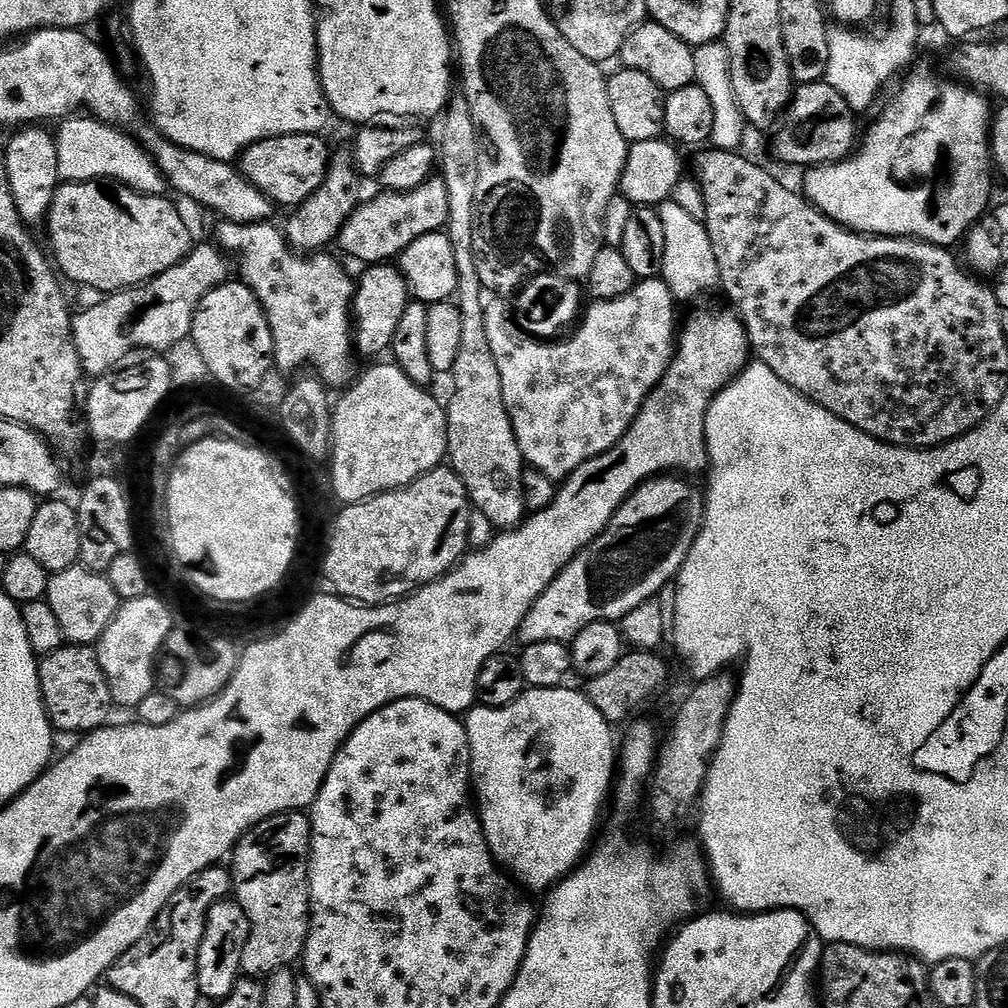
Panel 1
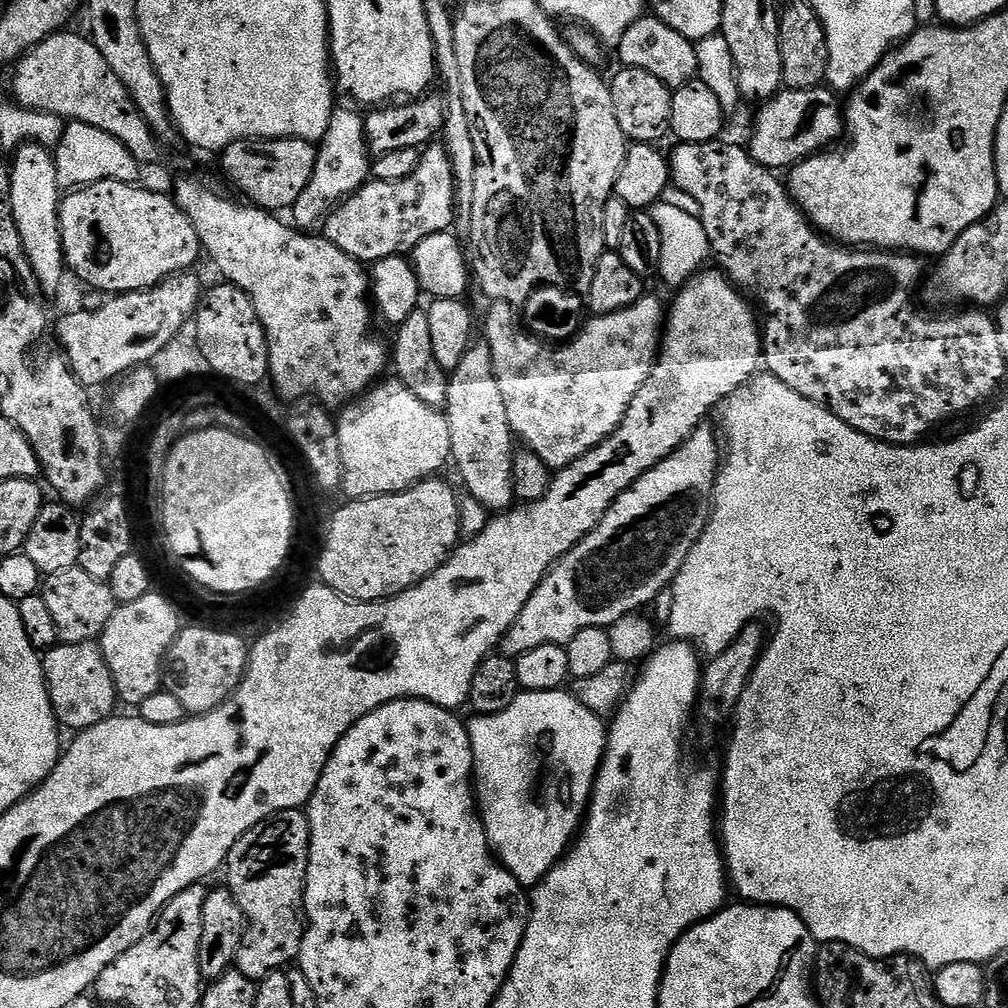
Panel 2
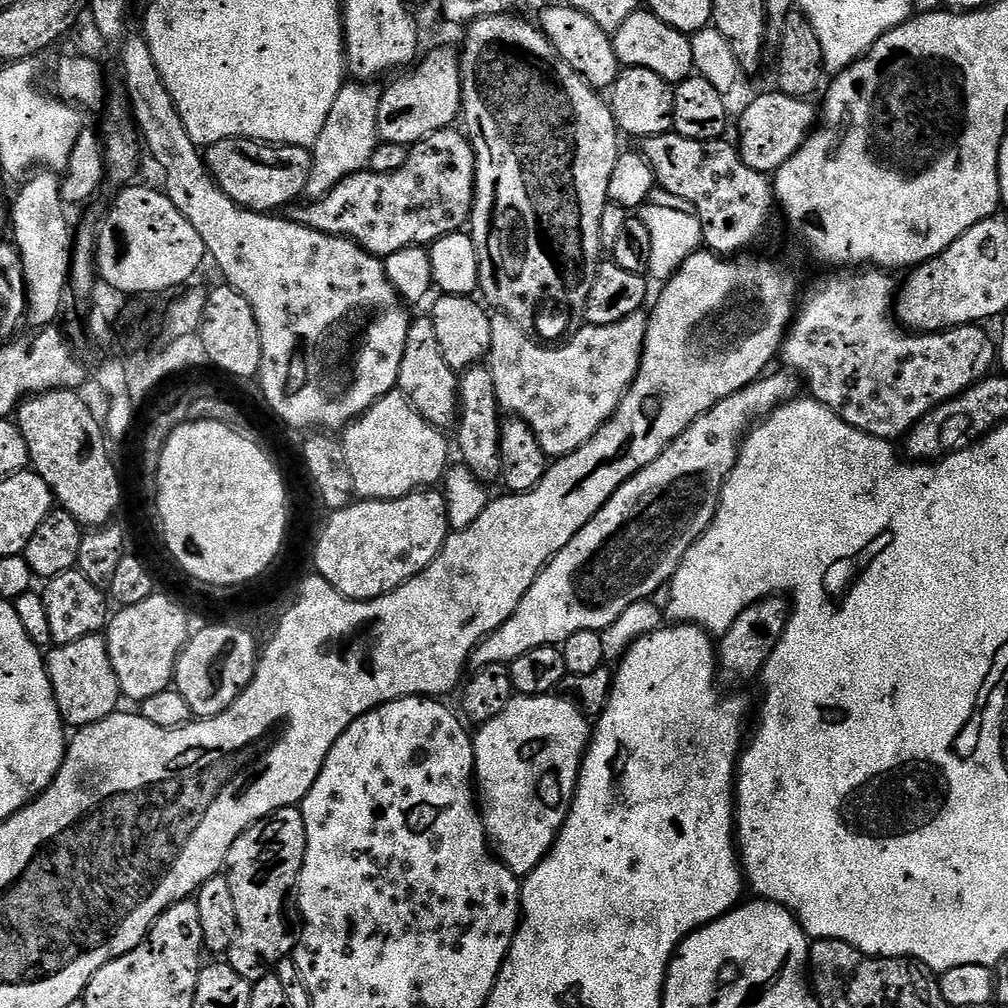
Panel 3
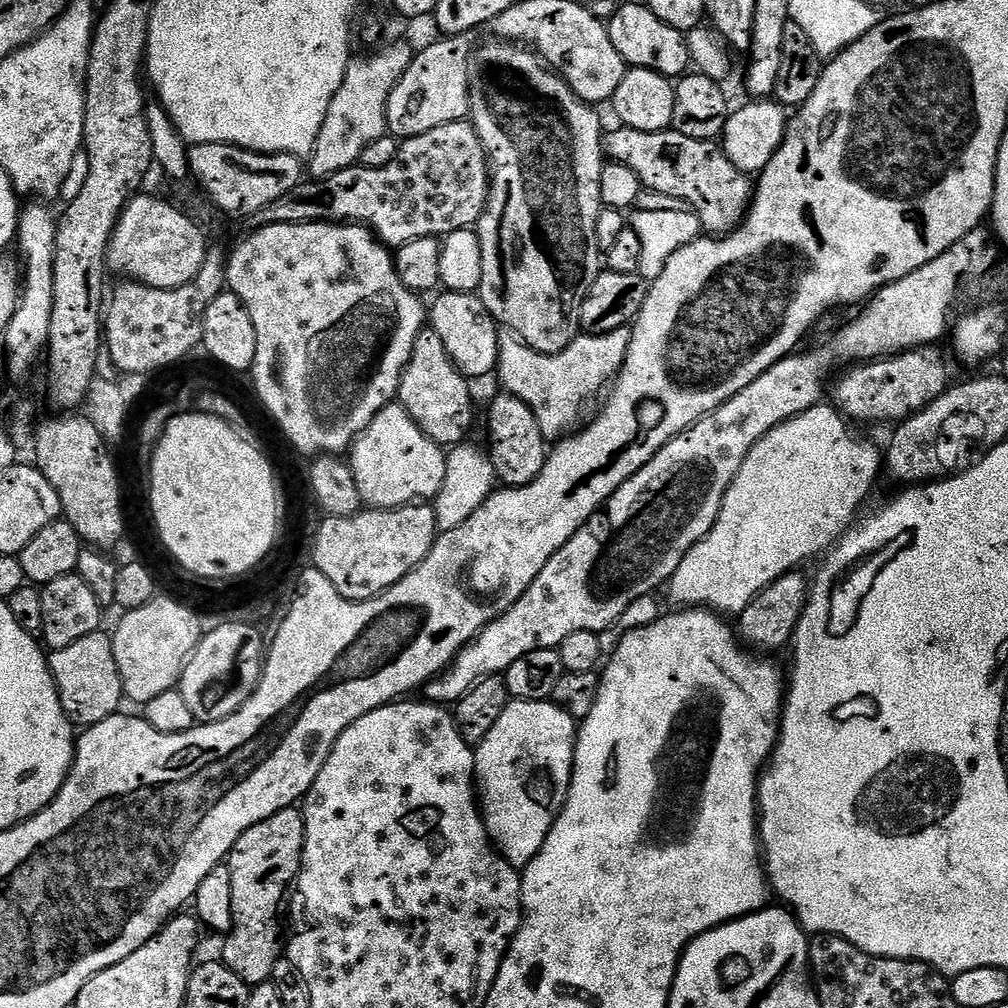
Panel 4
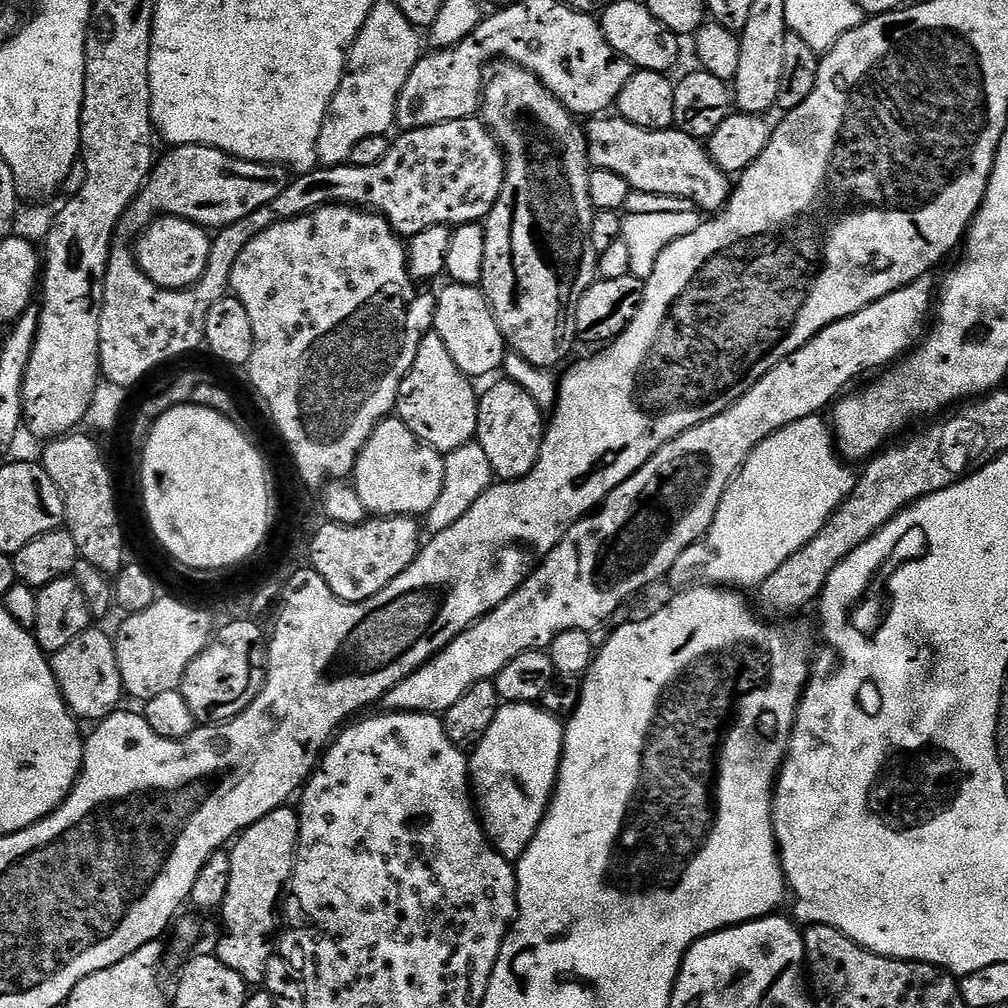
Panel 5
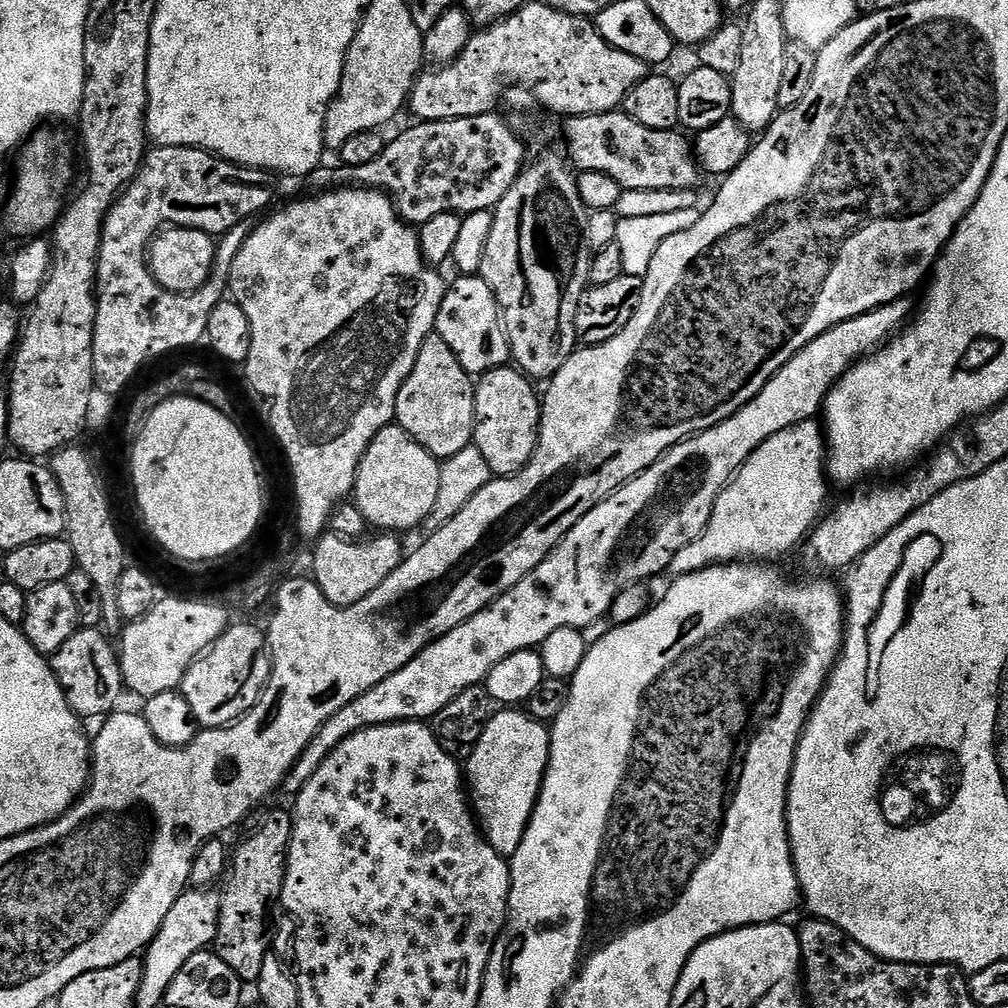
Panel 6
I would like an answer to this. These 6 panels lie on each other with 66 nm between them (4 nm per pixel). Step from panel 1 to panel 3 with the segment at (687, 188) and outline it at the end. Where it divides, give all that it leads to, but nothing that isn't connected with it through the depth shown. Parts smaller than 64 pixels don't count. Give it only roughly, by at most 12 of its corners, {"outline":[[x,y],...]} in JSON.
{"outline":[[659,186],[638,219],[653,281],[671,280],[704,244],[694,205]]}

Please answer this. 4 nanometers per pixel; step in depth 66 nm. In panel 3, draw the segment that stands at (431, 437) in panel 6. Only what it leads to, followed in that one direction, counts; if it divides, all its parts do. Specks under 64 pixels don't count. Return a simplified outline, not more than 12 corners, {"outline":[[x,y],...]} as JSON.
{"outline":[[431,315],[411,321],[399,391],[436,428],[460,410]]}

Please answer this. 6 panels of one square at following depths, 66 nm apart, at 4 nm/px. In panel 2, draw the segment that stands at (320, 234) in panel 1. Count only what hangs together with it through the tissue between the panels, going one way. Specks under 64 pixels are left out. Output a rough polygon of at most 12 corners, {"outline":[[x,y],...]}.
{"outline":[[337,107],[291,223],[316,230],[372,175],[366,120]]}

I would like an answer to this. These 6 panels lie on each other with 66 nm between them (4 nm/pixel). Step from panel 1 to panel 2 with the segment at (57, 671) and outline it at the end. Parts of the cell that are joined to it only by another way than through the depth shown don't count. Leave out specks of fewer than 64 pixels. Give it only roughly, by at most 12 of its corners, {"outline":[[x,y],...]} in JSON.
{"outline":[[99,643],[43,653],[52,709],[79,734],[117,711]]}

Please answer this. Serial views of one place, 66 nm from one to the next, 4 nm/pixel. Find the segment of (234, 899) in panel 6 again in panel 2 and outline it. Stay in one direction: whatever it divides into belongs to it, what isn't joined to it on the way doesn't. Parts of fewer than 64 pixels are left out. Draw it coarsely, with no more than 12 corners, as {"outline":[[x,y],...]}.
{"outline":[[307,811],[255,824],[230,850],[248,927],[235,971],[262,981],[304,941]]}

